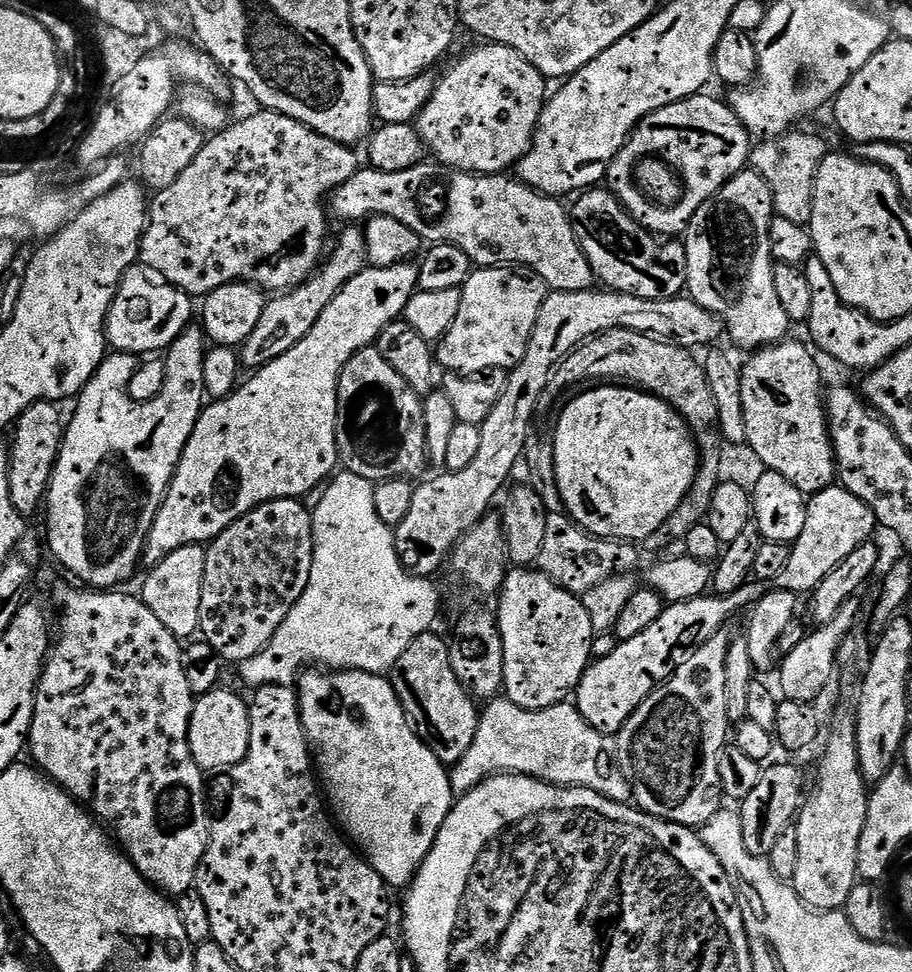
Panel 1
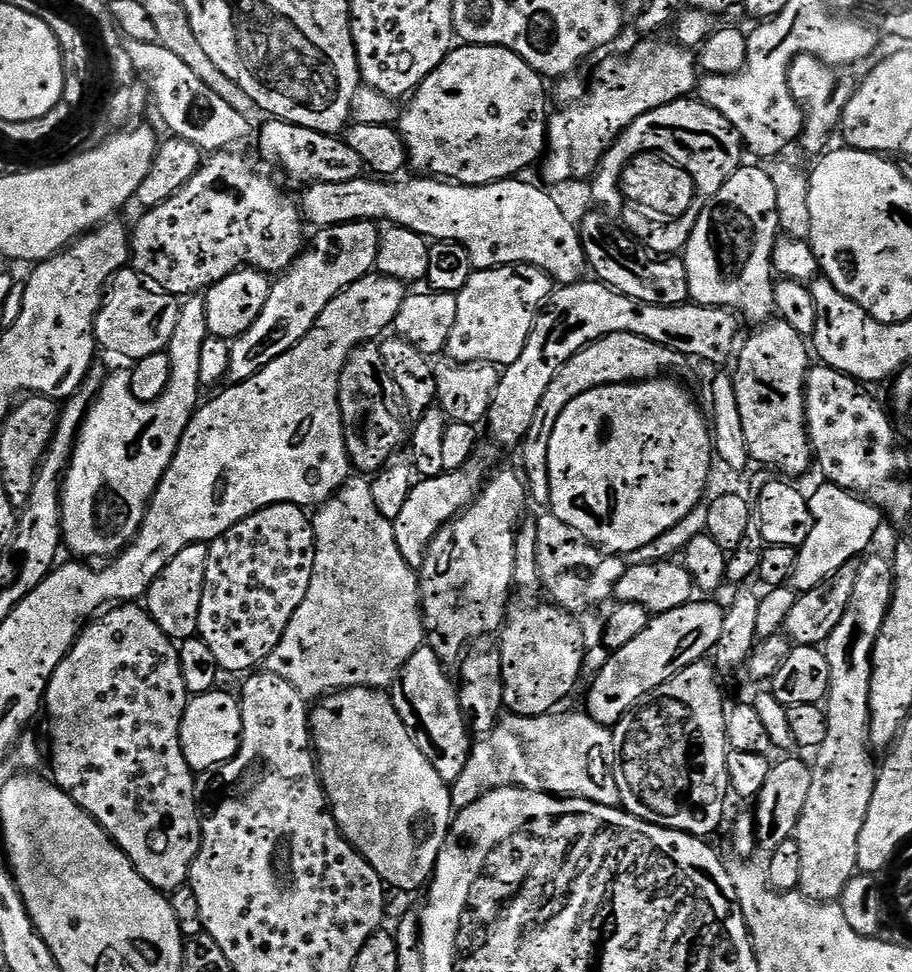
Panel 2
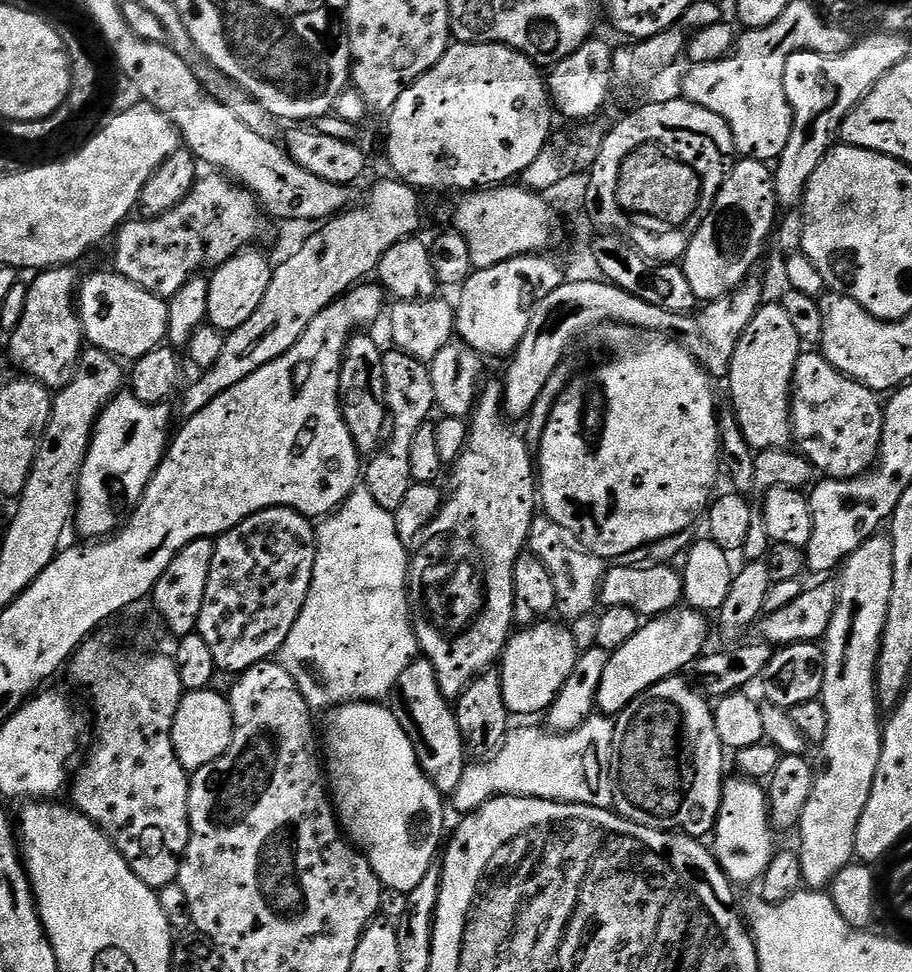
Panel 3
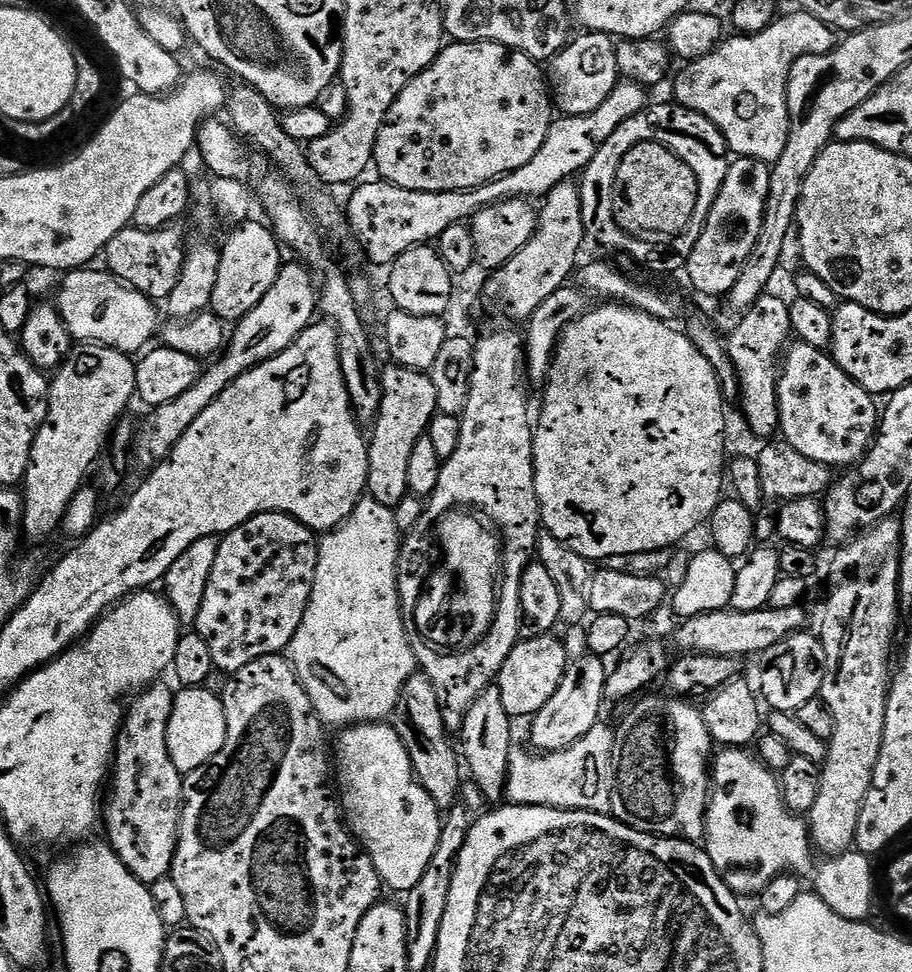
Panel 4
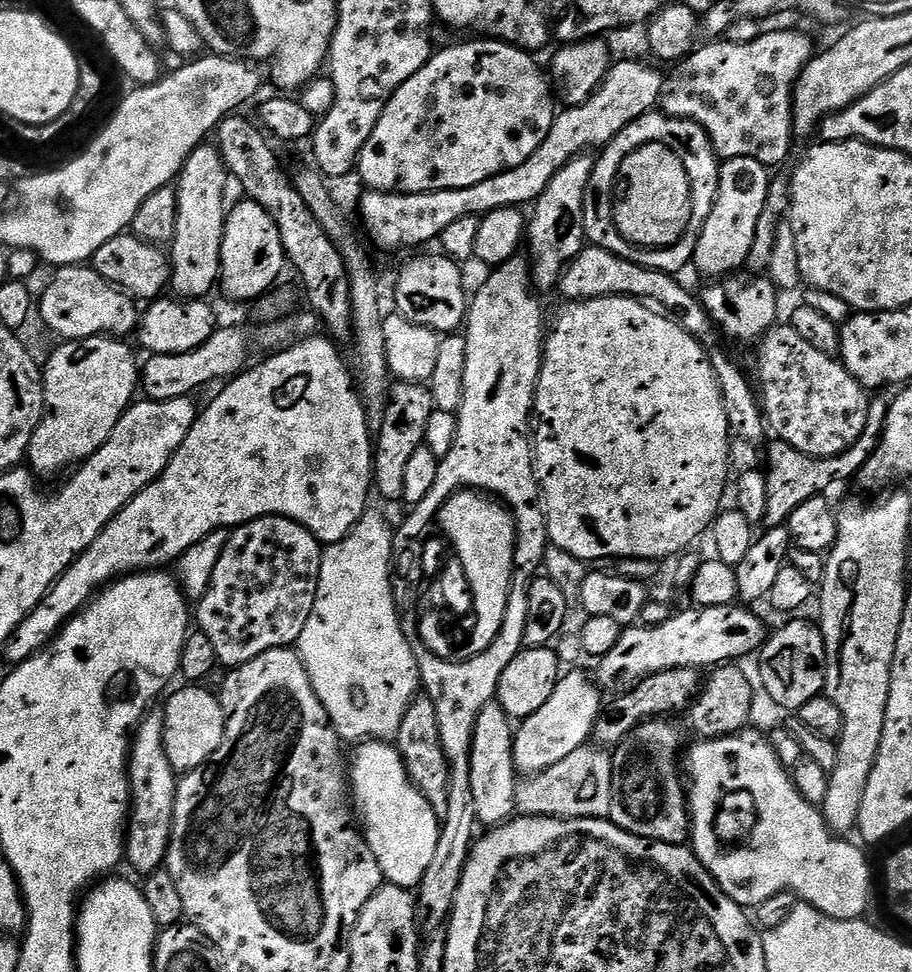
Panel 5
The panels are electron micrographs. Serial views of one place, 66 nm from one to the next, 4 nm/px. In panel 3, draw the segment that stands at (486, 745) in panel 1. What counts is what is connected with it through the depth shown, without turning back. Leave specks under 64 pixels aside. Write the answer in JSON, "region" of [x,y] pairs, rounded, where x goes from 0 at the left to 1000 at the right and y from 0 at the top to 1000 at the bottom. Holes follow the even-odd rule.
{"region":[[[650,735],[640,745],[634,747],[627,753],[609,753],[606,751],[598,751],[592,749],[566,749],[563,748],[557,754],[557,758],[553,761],[553,765],[543,774],[538,780],[531,780],[527,786],[514,785],[510,789],[507,796],[507,805],[502,805],[502,813],[498,813],[493,820],[493,831],[503,837],[516,837],[527,831],[535,823],[541,823],[543,819],[580,819],[581,821],[590,821],[591,823],[614,823],[618,827],[641,827],[643,829],[651,829],[652,831],[670,832],[675,825],[675,800],[673,797],[673,775],[671,764],[673,763],[673,755],[675,754],[675,742],[661,735]]]}

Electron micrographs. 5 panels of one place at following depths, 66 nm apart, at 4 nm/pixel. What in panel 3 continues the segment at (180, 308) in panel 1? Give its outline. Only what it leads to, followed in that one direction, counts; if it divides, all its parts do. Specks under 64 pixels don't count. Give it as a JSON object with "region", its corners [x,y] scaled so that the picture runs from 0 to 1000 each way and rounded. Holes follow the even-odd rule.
{"region":[[[126,278],[103,281],[93,292],[91,289],[86,300],[86,320],[93,351],[102,358],[111,358],[140,372],[164,364],[164,360],[183,351],[184,314],[181,306],[170,305]]]}

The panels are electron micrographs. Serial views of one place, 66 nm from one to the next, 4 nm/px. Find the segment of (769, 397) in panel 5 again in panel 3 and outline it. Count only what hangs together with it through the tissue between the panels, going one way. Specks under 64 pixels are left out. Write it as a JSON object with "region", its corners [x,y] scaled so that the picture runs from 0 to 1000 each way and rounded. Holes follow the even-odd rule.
{"region":[[[886,360],[877,367],[868,390],[868,448],[876,464],[896,487],[913,494],[934,494],[953,485],[965,472],[969,447],[969,421],[966,408],[939,391],[923,385],[898,361]]]}

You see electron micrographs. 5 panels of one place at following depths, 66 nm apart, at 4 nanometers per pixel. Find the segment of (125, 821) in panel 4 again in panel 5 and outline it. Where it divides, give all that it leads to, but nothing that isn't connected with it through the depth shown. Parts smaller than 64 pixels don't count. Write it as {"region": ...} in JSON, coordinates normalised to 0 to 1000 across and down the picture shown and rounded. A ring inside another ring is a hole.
{"region":[[[179,736],[159,737],[144,758],[140,802],[145,807],[145,829],[138,857],[138,885],[145,888],[147,896],[161,899],[172,896],[184,884],[195,806],[195,795],[186,788],[186,780],[182,780]]]}

